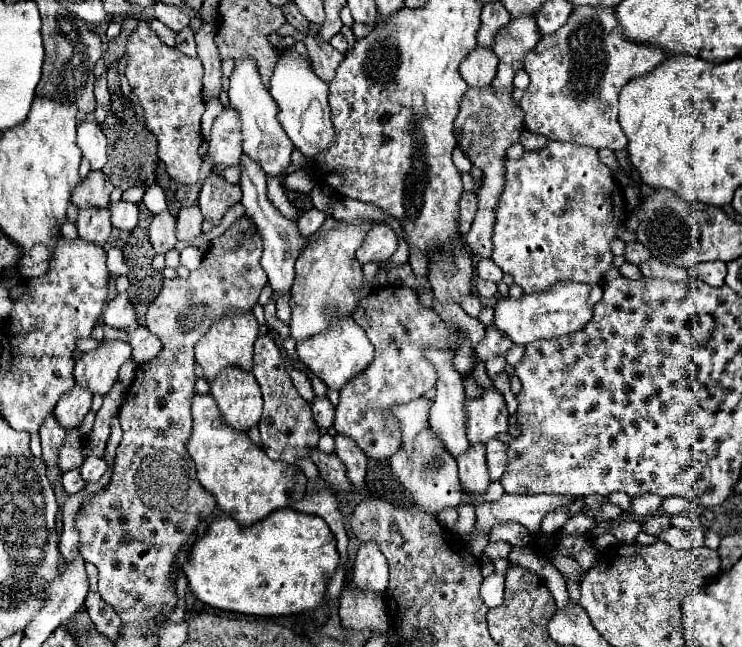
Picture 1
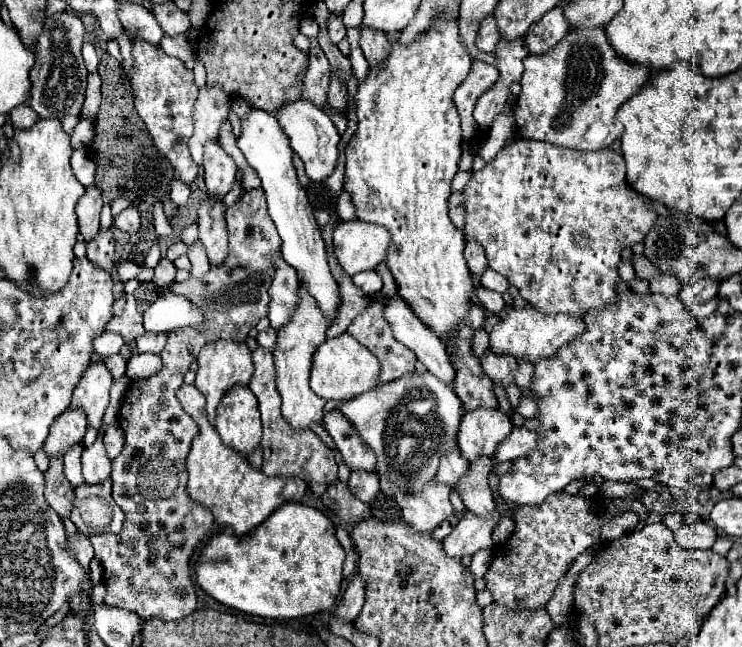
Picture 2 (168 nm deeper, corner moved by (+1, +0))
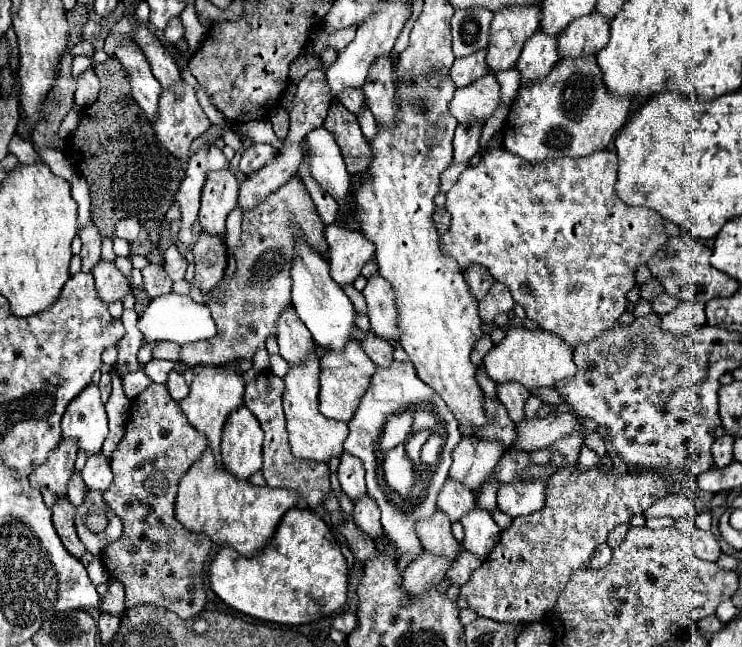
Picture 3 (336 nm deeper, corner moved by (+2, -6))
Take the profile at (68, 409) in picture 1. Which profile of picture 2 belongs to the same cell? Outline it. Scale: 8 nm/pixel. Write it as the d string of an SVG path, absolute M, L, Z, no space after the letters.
M78 408L64 410L54 420L54 426L50 428L50 434L44 442L44 450L46 450L48 458L64 454L68 446L82 442L86 426L88 426L88 422L86 422L86 414L82 414L82 410L78 410Z

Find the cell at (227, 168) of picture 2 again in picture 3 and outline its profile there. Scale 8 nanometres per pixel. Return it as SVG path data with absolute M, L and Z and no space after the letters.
M211 172L205 182L199 210L199 224L203 232L221 236L225 232L225 220L237 206L239 182L233 172Z

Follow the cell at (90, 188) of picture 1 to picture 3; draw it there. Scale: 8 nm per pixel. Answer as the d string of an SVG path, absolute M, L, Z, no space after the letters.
M93 222L87 224L87 228L79 234L81 240L83 240L83 248L81 248L81 272L91 272L93 266L101 260L99 254L101 254L101 236L95 228Z

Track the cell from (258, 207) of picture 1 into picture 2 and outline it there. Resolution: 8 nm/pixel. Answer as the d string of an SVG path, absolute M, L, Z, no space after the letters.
M282 256L274 258L274 276L270 284L270 304L268 304L268 318L270 326L278 330L284 326L290 318L292 308L296 306L296 288L298 288L298 276L296 270L284 262Z

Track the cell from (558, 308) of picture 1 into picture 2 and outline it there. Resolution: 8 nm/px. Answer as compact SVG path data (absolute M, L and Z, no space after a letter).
M534 306L510 308L502 324L498 322L490 332L490 350L496 354L510 354L514 358L524 358L534 364L540 358L554 356L560 346L568 344L582 332L584 332L584 320L580 316L544 314L544 312L538 312Z

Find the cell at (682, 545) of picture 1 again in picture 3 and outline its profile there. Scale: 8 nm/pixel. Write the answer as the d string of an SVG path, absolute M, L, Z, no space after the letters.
M695 530L691 536L691 548L693 554L701 560L709 560L709 562L717 562L717 558L721 556L721 548L717 538L713 536L713 532L703 532L703 530Z

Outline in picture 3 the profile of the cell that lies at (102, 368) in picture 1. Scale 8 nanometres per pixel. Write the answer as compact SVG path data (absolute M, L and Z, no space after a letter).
M89 384L65 410L61 420L63 438L73 438L77 448L87 456L97 454L107 436L107 414L99 396L99 388Z

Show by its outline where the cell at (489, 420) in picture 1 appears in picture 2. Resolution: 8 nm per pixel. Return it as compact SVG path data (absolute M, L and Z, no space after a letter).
M478 408L466 412L458 430L458 446L470 462L478 456L494 456L496 444L512 430L510 418L500 408Z

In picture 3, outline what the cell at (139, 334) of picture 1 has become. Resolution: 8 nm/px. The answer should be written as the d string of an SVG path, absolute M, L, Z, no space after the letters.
M159 342L157 348L153 350L153 358L179 360L179 358L181 358L181 346L177 346L177 344L173 344L173 342Z

